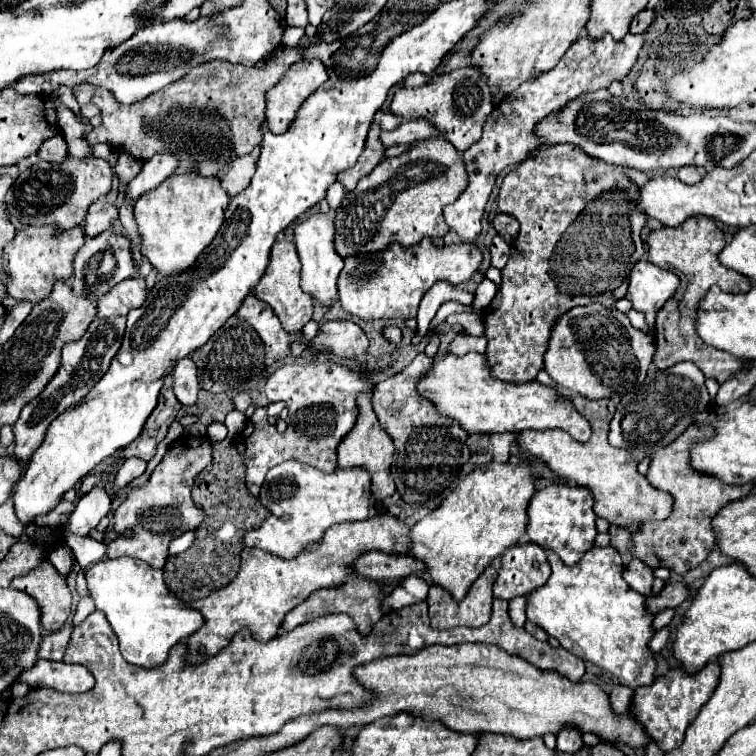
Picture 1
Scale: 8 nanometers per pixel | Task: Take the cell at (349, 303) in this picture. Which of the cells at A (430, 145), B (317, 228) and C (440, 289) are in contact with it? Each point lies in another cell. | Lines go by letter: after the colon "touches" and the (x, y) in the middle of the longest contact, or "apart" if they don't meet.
A: touches (389, 244)
B: touches (338, 277)
C: touches (429, 290)

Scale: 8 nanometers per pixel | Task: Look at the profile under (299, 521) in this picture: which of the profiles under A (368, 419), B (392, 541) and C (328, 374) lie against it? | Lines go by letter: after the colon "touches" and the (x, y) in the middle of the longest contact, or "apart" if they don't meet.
A: touches (366, 470)
B: touches (305, 548)
C: touches (298, 462)

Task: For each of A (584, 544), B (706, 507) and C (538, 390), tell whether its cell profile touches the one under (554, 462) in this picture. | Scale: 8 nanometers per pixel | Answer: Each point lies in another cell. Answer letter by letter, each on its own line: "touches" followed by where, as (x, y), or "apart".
A: touches (589, 491)
B: touches (667, 495)
C: touches (565, 430)

